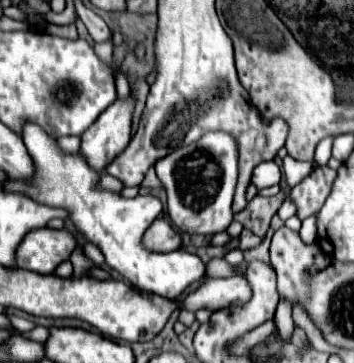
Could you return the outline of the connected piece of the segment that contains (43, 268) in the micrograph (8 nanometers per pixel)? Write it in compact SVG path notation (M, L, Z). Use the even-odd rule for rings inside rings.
M40 227L28 231L16 249L16 265L34 273L54 273L54 269L70 257L76 247L76 239L66 231Z

